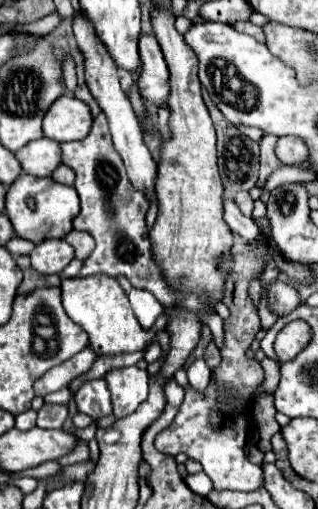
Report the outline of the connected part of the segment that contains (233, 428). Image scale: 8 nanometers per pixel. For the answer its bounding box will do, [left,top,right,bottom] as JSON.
[155,380,263,492]

